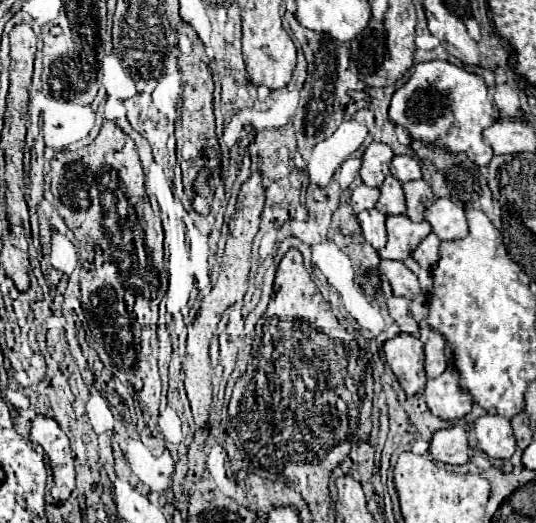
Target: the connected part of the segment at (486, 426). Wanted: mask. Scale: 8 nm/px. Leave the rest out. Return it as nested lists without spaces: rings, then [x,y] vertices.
[[[479,416],[475,420],[475,434],[479,440],[479,448],[491,456],[509,460],[515,452],[515,436],[511,430],[511,422],[503,416]]]

